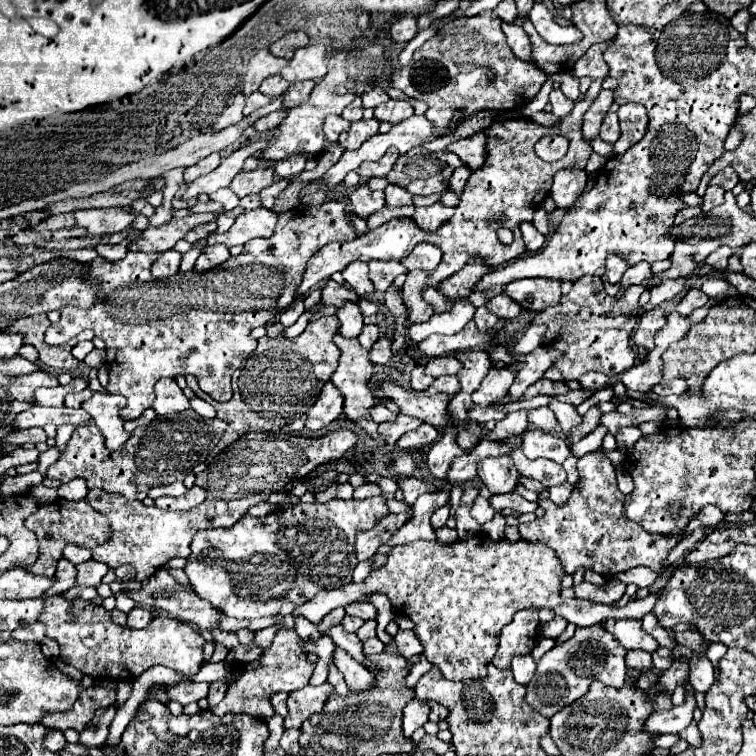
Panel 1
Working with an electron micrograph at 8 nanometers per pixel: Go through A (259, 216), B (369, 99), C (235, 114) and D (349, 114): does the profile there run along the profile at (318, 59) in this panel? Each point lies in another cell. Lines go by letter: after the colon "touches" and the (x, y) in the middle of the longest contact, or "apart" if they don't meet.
A: apart
B: apart
C: apart
D: apart

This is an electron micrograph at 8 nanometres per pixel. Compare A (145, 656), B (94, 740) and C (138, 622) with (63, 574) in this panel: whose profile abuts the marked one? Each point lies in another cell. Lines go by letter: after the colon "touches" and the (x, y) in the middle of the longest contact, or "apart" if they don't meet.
A: touches (52, 595)
B: apart
C: apart

